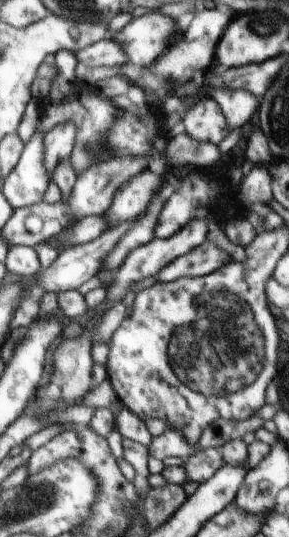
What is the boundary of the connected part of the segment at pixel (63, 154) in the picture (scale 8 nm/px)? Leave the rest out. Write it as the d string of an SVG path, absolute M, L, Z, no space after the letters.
M68 122L67 124L60 124L56 126L49 132L44 135L44 144L43 144L43 165L47 170L47 173L50 175L50 182L52 181L51 175L56 171L58 166L65 160L70 159L72 154L72 149L74 148L76 138L76 127Z

